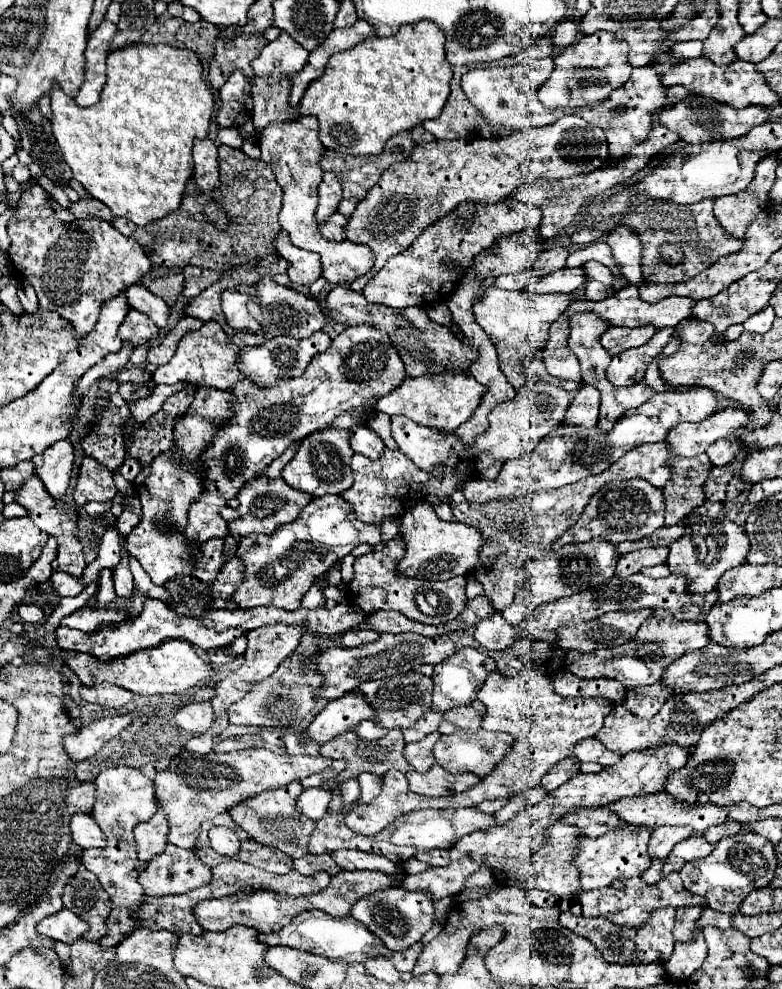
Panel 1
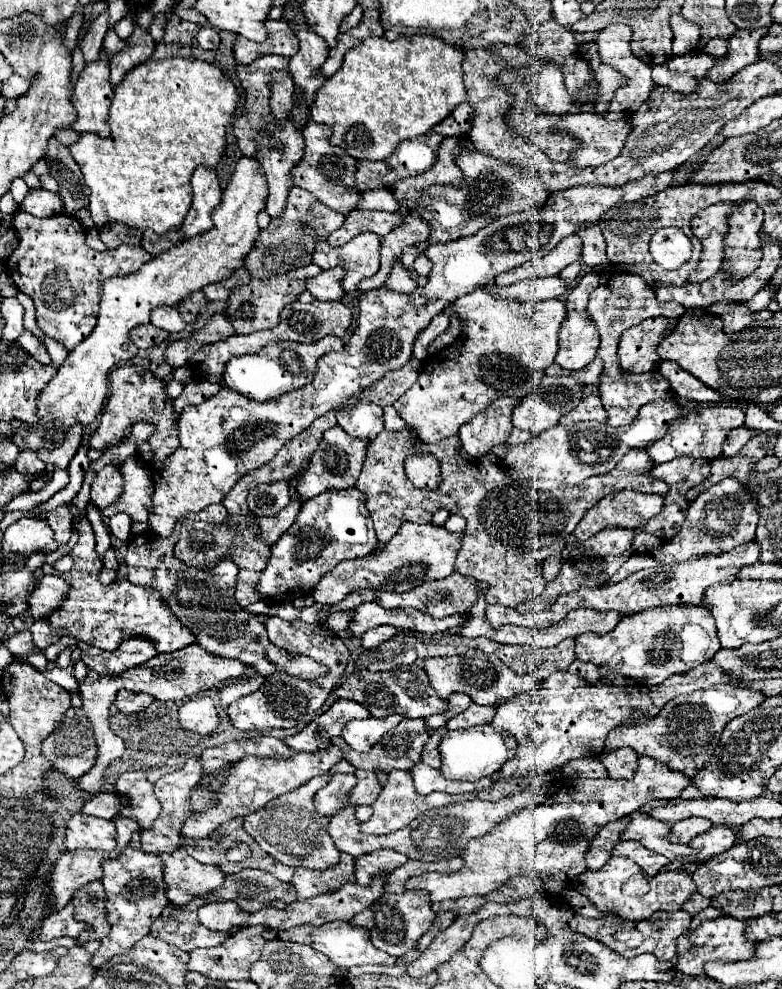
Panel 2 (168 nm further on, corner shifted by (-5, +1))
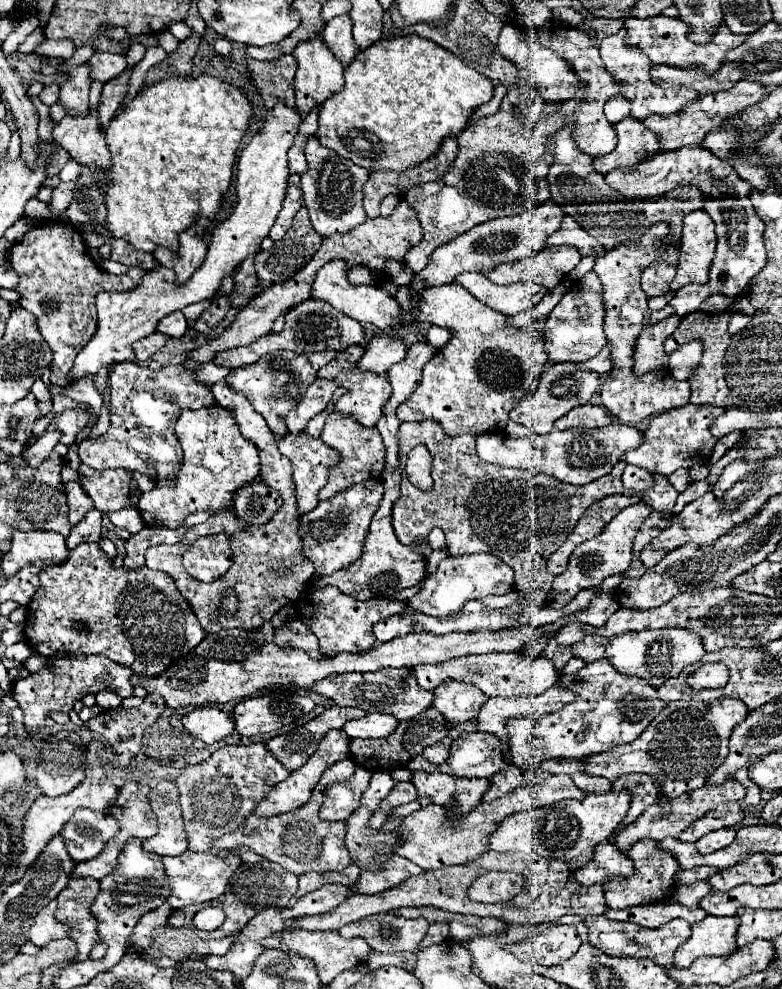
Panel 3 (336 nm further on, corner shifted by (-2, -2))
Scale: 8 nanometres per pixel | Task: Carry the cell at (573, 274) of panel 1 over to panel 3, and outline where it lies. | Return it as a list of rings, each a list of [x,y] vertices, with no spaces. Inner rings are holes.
[[[462,273],[456,283],[468,289],[478,301],[486,303],[498,313],[516,315],[524,313],[530,307],[538,305],[540,299],[548,293],[546,287],[538,287],[536,283],[514,283],[514,285],[496,285],[480,273]]]

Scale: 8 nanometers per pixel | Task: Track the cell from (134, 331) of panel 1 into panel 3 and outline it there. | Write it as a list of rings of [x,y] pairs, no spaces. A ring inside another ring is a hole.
[[[156,331],[156,333],[140,339],[138,343],[134,343],[134,353],[136,353],[138,363],[146,363],[158,349],[162,349],[166,345],[166,341],[168,341],[168,337]]]

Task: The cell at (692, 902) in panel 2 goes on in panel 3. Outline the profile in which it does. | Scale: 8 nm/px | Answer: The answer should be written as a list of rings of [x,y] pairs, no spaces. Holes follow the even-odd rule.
[[[696,881],[696,883],[688,883],[688,885],[678,885],[676,887],[676,893],[674,893],[674,899],[688,907],[688,909],[698,909],[698,901],[708,895],[712,889],[706,881]]]

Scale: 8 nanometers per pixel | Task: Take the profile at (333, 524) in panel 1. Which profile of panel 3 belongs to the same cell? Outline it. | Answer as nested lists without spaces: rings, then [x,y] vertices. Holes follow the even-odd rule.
[[[380,481],[358,483],[336,493],[326,501],[320,501],[316,509],[300,517],[298,533],[302,537],[302,553],[314,563],[314,575],[332,575],[334,571],[348,567],[350,563],[362,557],[370,519],[378,509],[382,493],[384,489]]]

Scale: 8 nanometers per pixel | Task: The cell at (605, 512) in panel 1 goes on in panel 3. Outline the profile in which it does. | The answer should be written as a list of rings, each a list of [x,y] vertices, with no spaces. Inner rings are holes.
[[[610,495],[600,499],[598,503],[594,503],[584,515],[582,519],[576,523],[572,535],[568,537],[568,541],[572,541],[574,545],[580,545],[582,541],[588,541],[592,537],[596,537],[610,521],[614,515],[618,515],[622,509],[638,503],[640,499],[636,495]]]

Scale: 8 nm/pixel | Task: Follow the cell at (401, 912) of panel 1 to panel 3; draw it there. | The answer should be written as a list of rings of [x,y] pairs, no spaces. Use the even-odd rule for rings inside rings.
[[[378,913],[366,919],[348,923],[340,927],[340,935],[362,937],[374,951],[380,953],[398,953],[398,951],[414,951],[416,945],[424,939],[428,929],[426,919],[404,919],[394,913]]]

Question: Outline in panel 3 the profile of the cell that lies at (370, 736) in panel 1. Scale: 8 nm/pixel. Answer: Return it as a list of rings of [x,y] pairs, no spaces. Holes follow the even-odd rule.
[[[368,713],[362,719],[346,723],[342,729],[350,739],[382,739],[398,727],[398,721],[392,715]]]

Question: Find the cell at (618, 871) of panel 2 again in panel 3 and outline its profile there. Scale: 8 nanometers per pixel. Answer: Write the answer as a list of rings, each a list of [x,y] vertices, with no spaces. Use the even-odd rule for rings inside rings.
[[[602,841],[594,849],[594,859],[574,871],[574,877],[582,887],[592,887],[592,885],[606,885],[612,877],[630,877],[634,873],[634,865],[630,857],[622,851],[614,851],[614,847],[608,841]]]

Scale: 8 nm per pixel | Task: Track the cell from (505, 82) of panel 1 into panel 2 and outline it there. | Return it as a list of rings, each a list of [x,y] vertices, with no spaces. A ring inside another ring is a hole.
[[[547,64],[539,72],[535,72],[535,88],[535,110],[543,110],[549,114],[563,114],[571,110],[569,94],[565,92],[565,84],[557,64]]]

